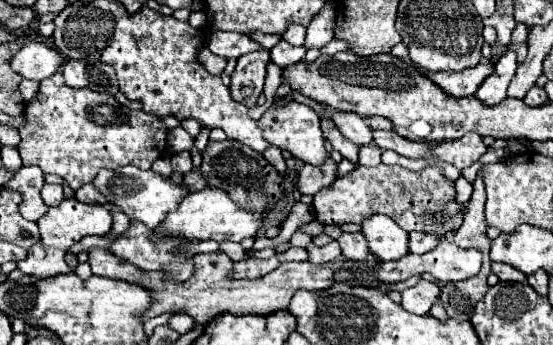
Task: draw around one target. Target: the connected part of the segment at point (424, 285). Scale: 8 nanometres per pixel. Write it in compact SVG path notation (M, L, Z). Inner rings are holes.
M419 280L413 288L401 292L401 306L413 314L427 314L439 296L439 286L429 280Z

